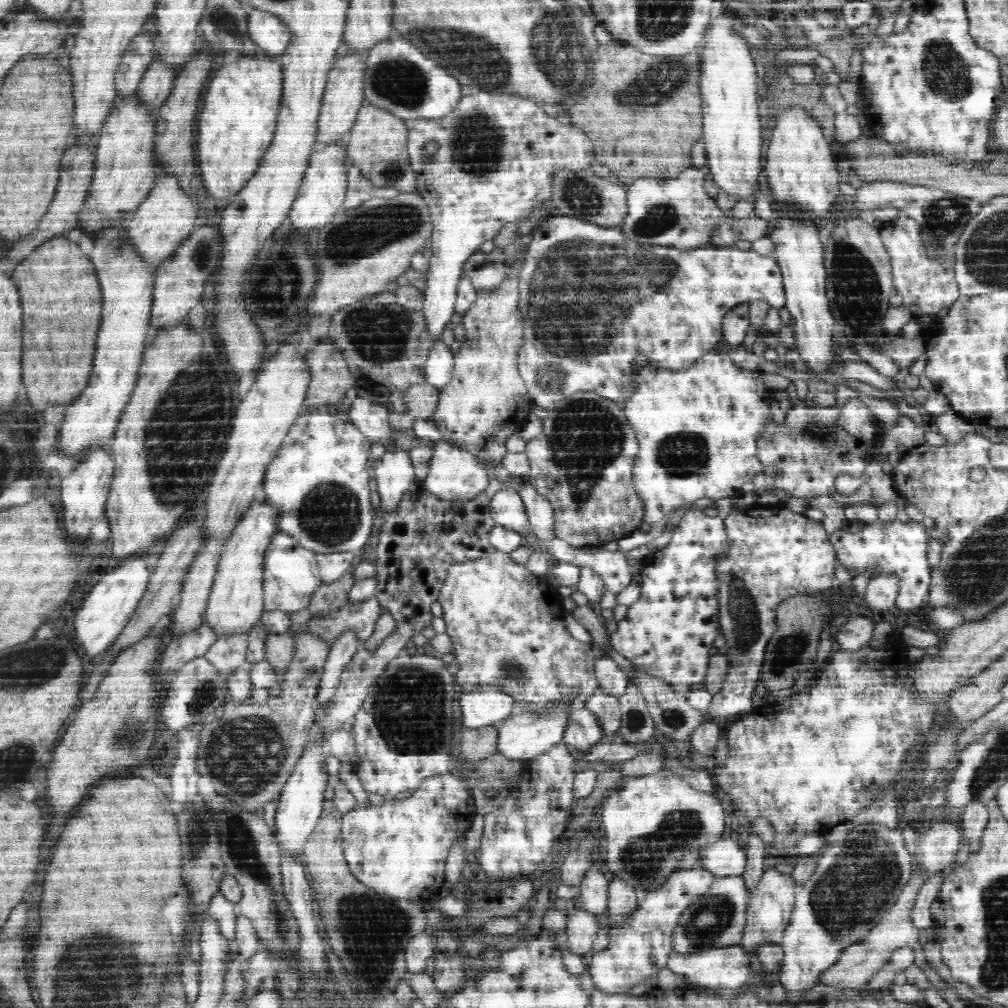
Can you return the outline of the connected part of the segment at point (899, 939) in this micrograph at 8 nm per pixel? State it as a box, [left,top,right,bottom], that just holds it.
[818,869,946,993]

